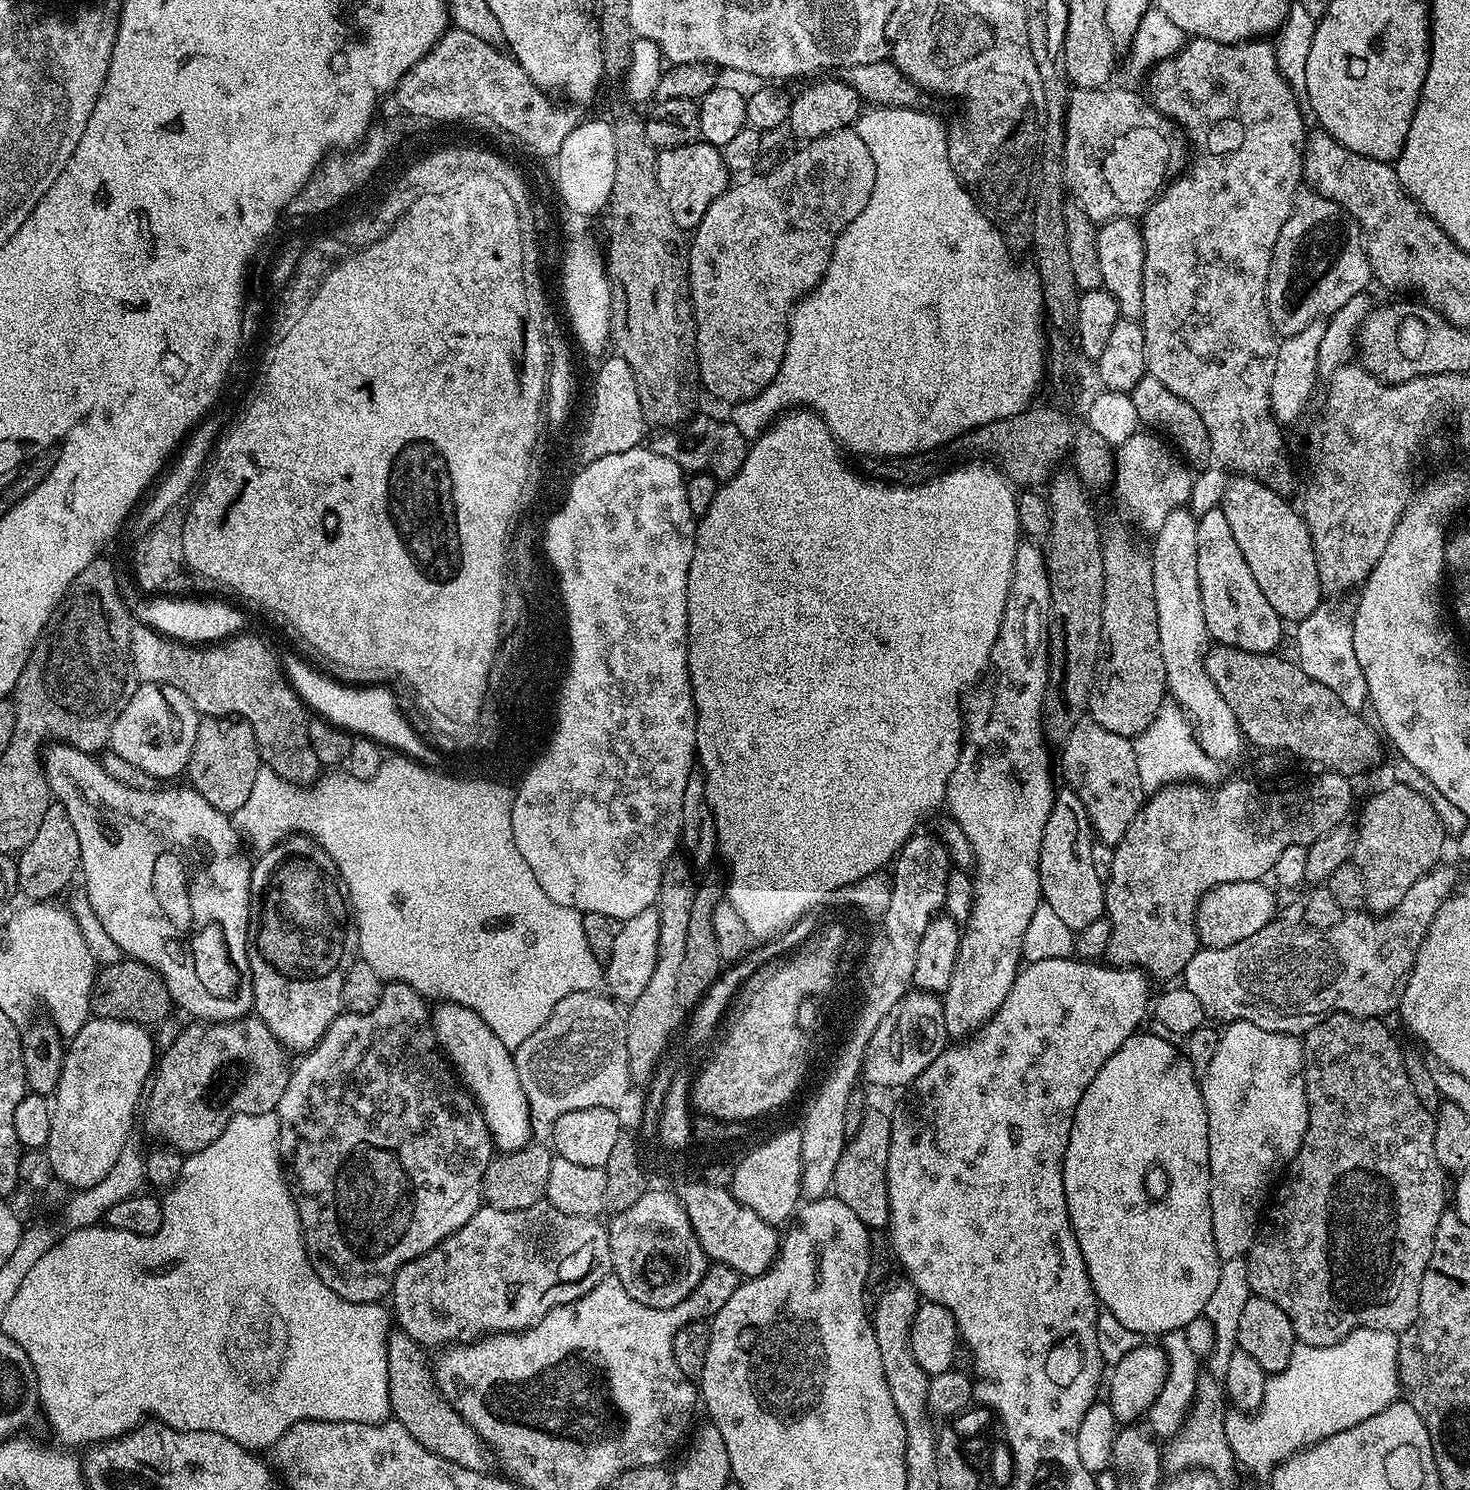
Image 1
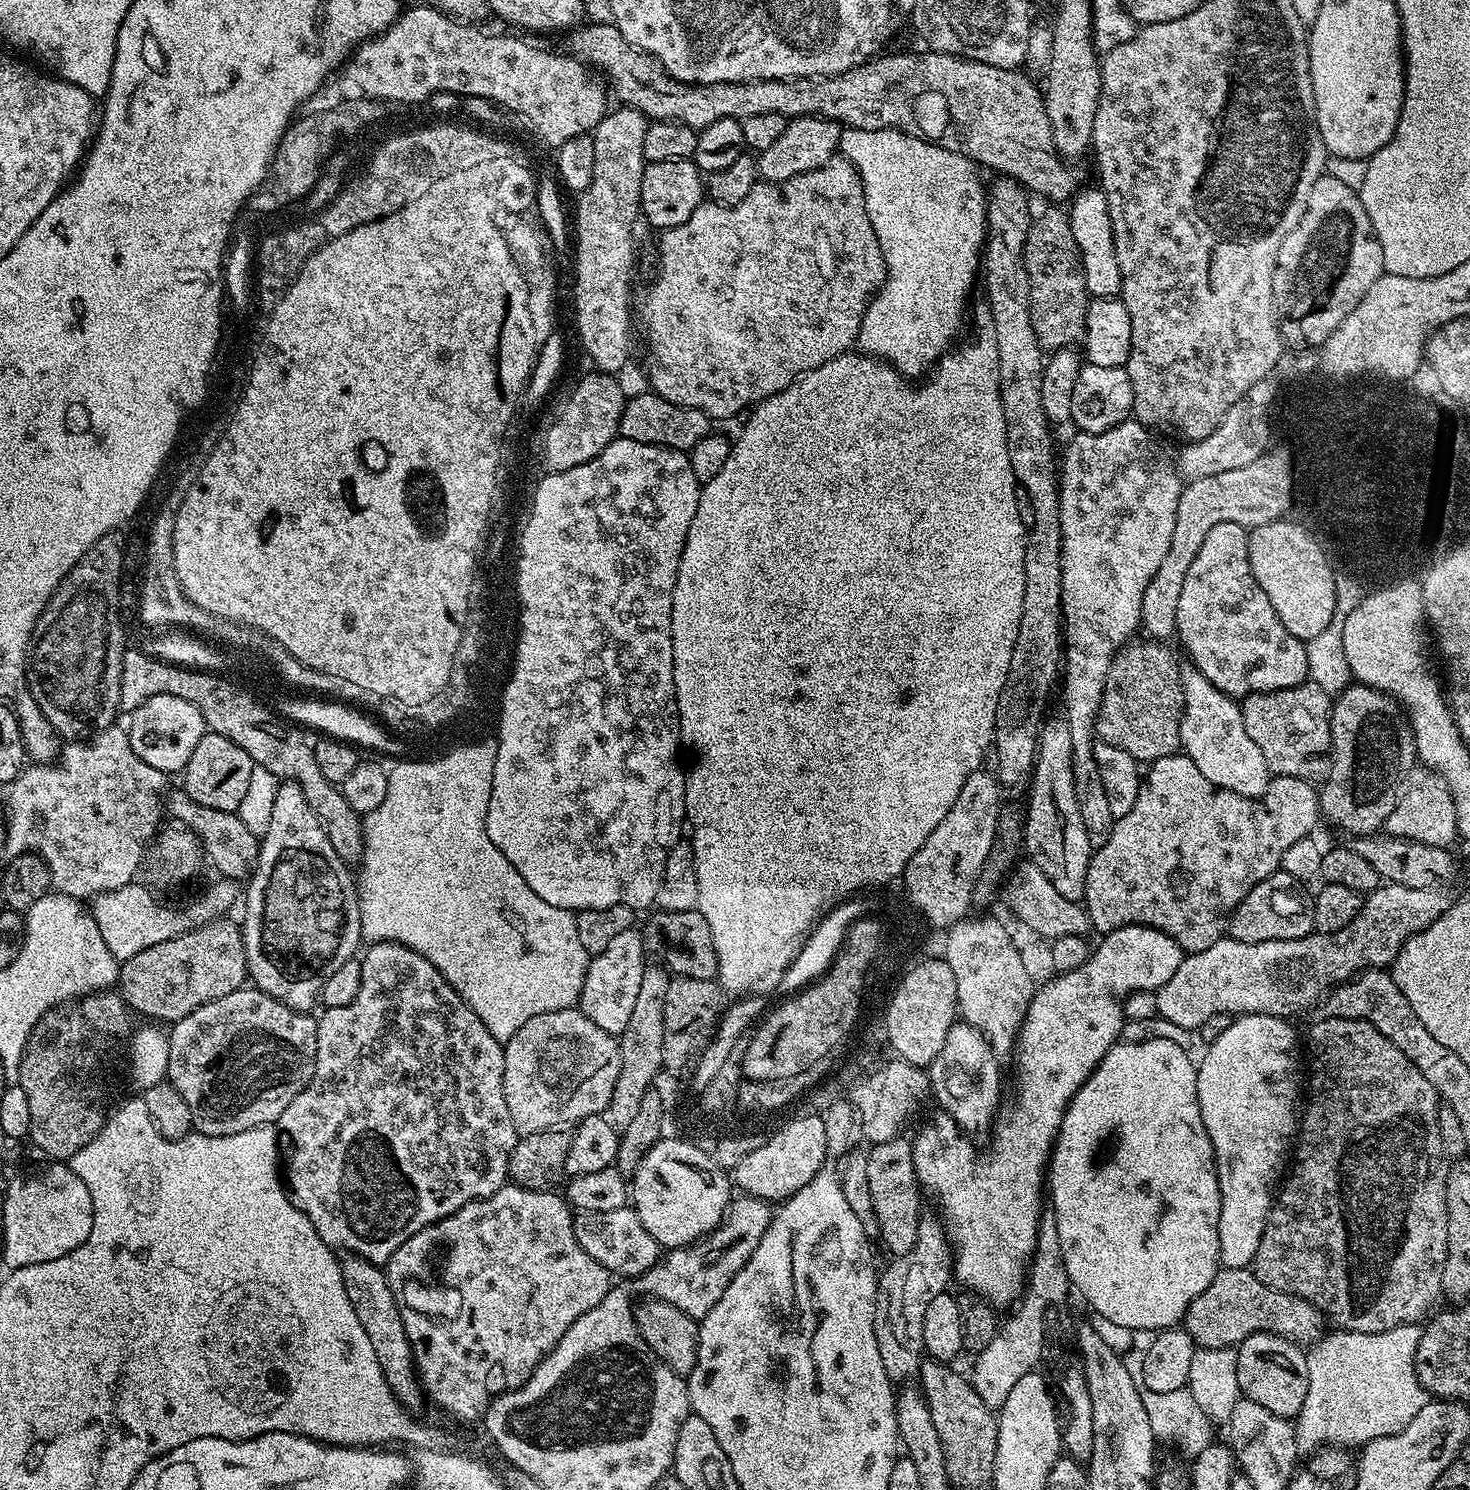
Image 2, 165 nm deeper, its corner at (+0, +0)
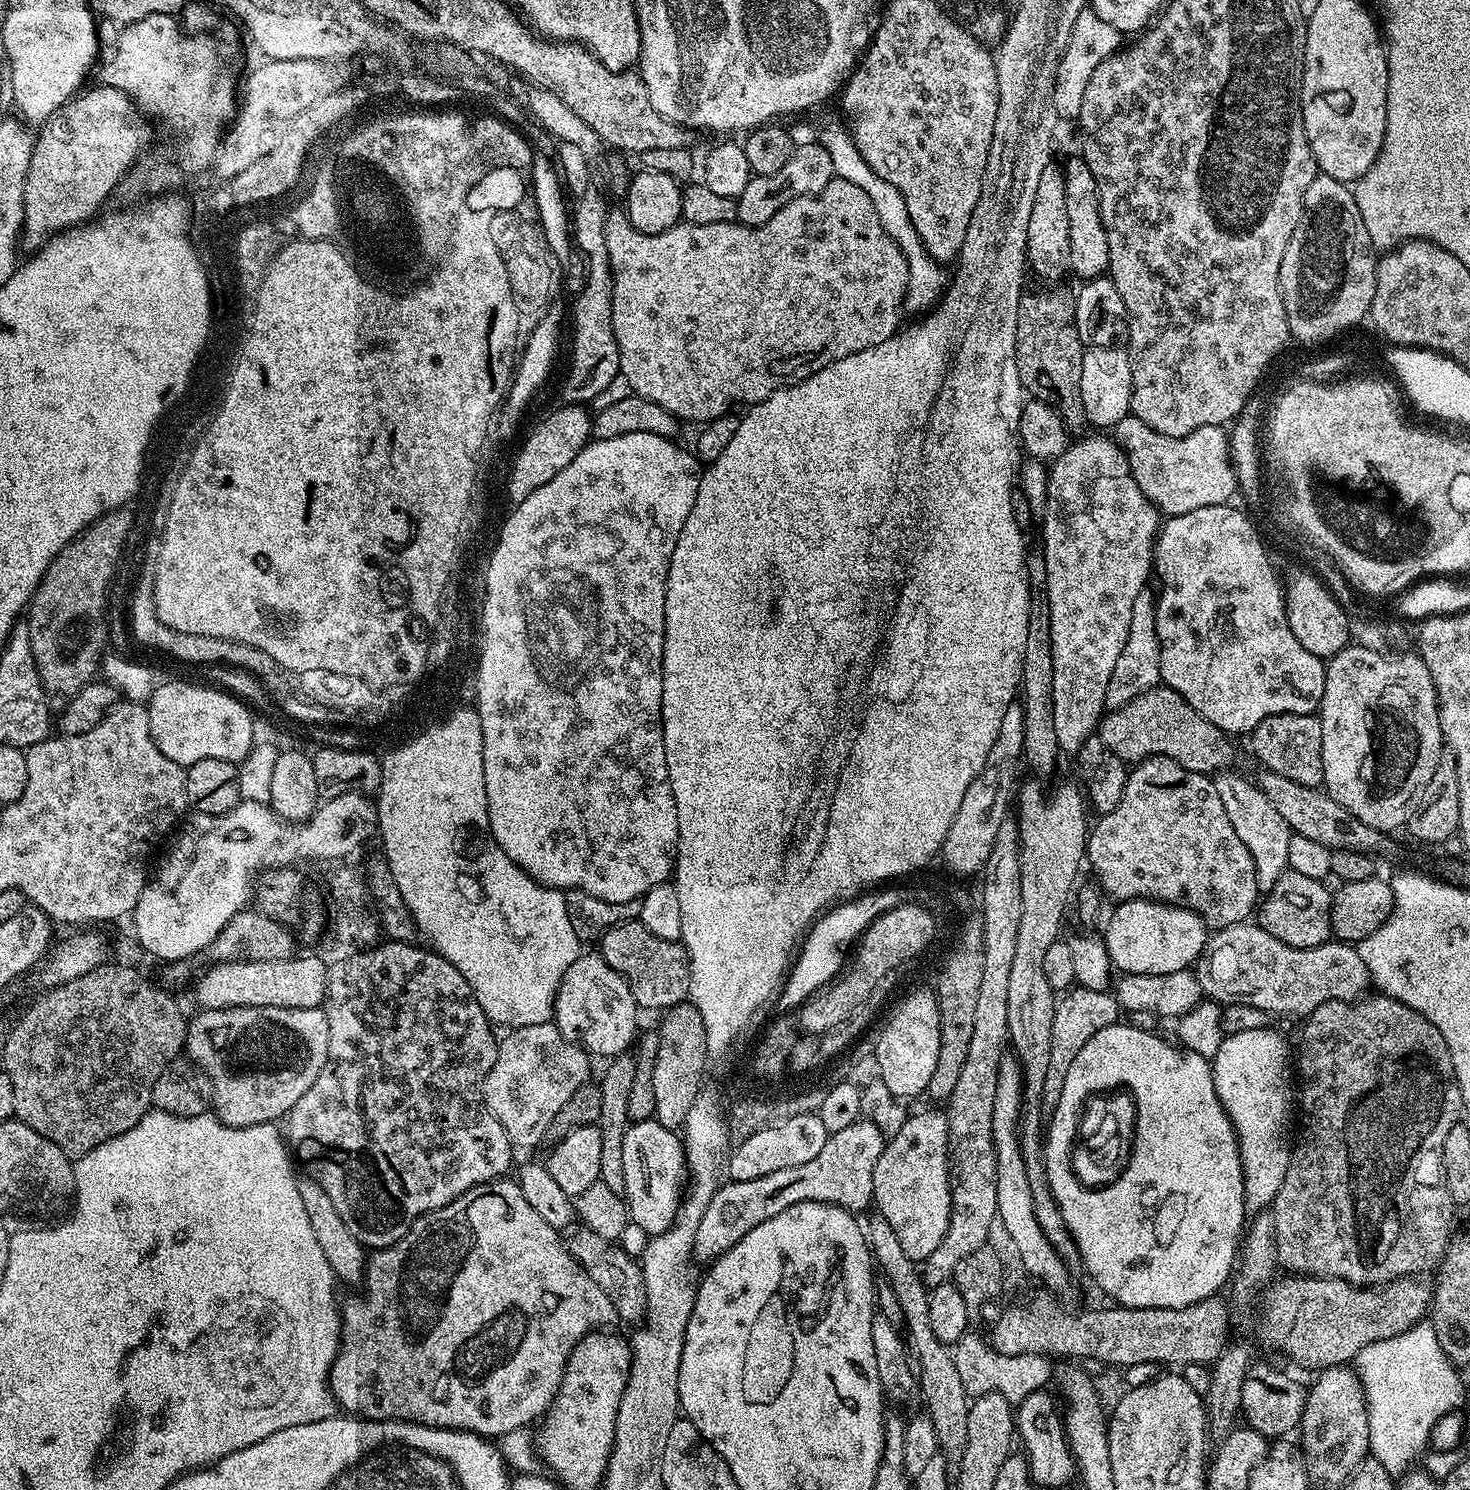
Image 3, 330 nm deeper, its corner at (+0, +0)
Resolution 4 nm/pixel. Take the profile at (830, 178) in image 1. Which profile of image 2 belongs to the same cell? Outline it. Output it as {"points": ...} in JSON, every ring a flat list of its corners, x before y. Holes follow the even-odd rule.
{"points":[[840,154,833,156,830,162,826,162,826,166,798,174,794,178,786,178,786,182,757,182,754,190,750,190,750,194,746,194,746,198,737,204,701,202,694,214,682,222,682,226,663,229,659,236,660,277,641,298,640,312,638,308,638,324,639,327,640,324,644,327,644,336,648,339,648,380,652,383,649,385,651,391,666,402,702,410,702,414,706,414,712,422,728,420,739,412,747,413,753,406,790,386,802,373,814,370,836,356,845,355,851,349,848,347,856,344,856,336,860,333,862,318,869,302,888,277,882,246,878,246,878,238,866,210,860,171]]}

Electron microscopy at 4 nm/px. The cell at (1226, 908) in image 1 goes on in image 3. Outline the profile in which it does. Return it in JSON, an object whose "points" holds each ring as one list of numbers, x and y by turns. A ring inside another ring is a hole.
{"points":[[1291,870,1285,872,1274,882,1272,888,1267,889,1265,898,1258,908,1258,923,1261,928,1265,928,1274,938,1286,942,1295,948,1313,948,1319,944,1329,943,1333,939,1332,923,1330,922,1330,906,1332,905,1332,896,1326,890,1324,881,1306,878,1306,874,1298,874]]}

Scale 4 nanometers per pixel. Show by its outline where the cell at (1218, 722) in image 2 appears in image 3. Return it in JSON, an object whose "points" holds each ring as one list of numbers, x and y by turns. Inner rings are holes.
{"points":[[1220,774,1215,777,1218,798,1222,798,1222,806,1226,806,1226,818,1230,818,1230,826,1234,826,1234,834,1242,838,1242,846,1250,850,1250,858,1254,860,1256,883,1267,890,1278,882,1278,878,1288,868,1288,851,1293,833,1288,823,1270,806,1266,794,1257,788,1255,783,1243,780,1240,776]]}

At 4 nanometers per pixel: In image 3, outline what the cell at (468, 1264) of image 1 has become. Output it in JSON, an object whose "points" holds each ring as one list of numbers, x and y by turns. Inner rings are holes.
{"points":[[497,1178,489,1180,487,1184,479,1184,470,1190,466,1190,466,1194,454,1198,454,1202,450,1202,446,1206,442,1206,433,1212,428,1212,424,1216,419,1216,418,1219,408,1227,407,1234,398,1242,387,1244,385,1248,375,1249,375,1251,367,1257,364,1279,362,1281,364,1293,362,1293,360,1297,350,1297,345,1304,343,1301,342,1323,340,1326,340,1351,337,1352,334,1362,332,1363,332,1369,328,1372,328,1387,332,1390,332,1398,345,1413,355,1414,357,1417,366,1420,411,1420,414,1424,429,1424,431,1428,457,1428,460,1432,474,1432,477,1436,485,1438,502,1437,504,1434,509,1434,510,1430,518,1430,519,1427,529,1426,543,1417,548,1407,552,1405,552,1399,558,1394,560,1383,564,1377,564,1371,568,1365,568,1359,572,1351,576,1349,578,1341,580,1341,583,1336,588,1335,588,1333,608,1326,604,1324,610,1323,611,1320,615,1321,617,1319,616,1311,610,1302,610,1298,606,1298,606,1294,602,1294,602,1286,598,1286,598,1282,594,1282,594,1278,590,1278,590,1274,586,1274,586,1270,582,1270,582,1266,579,1262,568,1253,568,1245,562,1239,561,1233,554,1226,550,1226,550,1222,545,1222,534,1210,534,1206,530,1206,530,1202,526,1202,526,1198,522,1195,519,1183,517,1183,515,1179,508,1179,509,1178]]}

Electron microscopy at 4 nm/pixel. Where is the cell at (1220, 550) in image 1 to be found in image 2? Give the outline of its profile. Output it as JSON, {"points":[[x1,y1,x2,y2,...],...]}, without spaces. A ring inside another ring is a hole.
{"points":[[1222,522,1206,534,1194,562,1190,562,1190,570,1186,570,1186,582,1182,582,1182,598,1178,598,1178,618,1176,619,1175,635,1180,636,1181,646,1188,651,1188,656,1192,659,1189,660,1191,667,1197,668,1219,692,1233,698,1243,698,1252,692,1282,690,1290,686,1298,686,1309,679,1305,641,1294,638,1294,634,1290,634,1290,630,1286,630,1286,626,1282,626,1282,618,1278,618,1278,614,1274,614,1274,606,1270,606,1270,598,1266,598,1266,590,1262,590,1262,586,1258,586,1258,582,1250,570,1248,534,1249,529,1238,526,1234,522]]}

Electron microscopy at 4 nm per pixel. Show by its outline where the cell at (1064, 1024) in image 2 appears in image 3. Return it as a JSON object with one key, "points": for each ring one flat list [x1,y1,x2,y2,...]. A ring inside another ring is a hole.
{"points":[[1126,900,1115,905,1112,921,1108,924,1108,933,1102,939,1108,948,1111,963,1121,973,1127,974,1174,974,1191,969,1200,959,1204,945,1210,939,1209,929,1204,927,1199,916,1195,916,1188,908,1176,908,1173,904,1162,904,1158,900]]}

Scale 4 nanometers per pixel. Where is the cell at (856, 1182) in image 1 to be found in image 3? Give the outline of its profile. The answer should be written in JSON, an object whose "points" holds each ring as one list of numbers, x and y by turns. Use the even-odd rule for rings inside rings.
{"points":[[932,1106,929,1112,915,1112,898,1131,891,1133,885,1143,878,1162,874,1165,874,1190,872,1204,877,1208,878,1216,890,1224,898,1238,906,1258,915,1262,926,1262,934,1250,946,1238,952,1213,952,1181,948,1162,948,1113]]}

